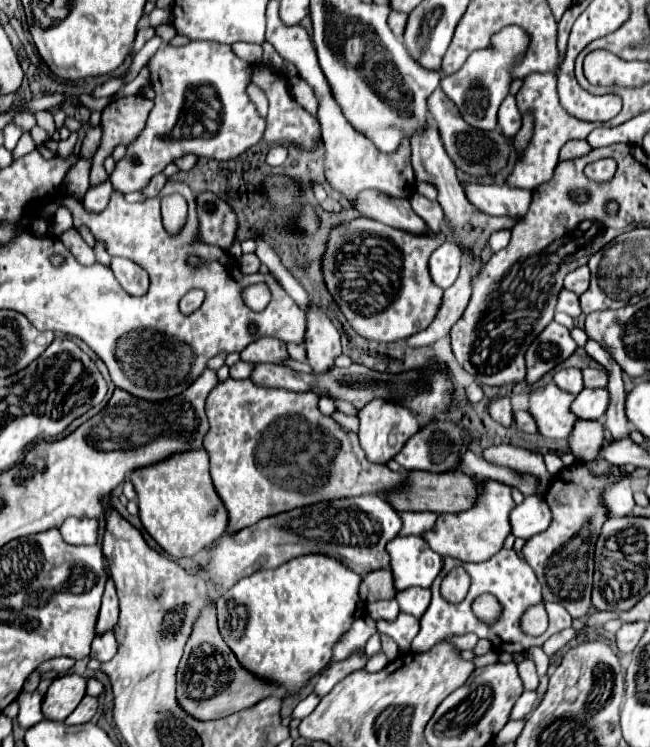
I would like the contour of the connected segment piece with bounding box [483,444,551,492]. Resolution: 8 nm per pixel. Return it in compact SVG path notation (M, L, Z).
M499 444L499 446L489 446L483 456L499 466L509 466L517 472L527 472L539 478L541 482L541 492L543 488L547 488L547 480L551 480L551 474L545 468L543 462L543 454L541 452L531 452L519 446L511 446L511 444Z

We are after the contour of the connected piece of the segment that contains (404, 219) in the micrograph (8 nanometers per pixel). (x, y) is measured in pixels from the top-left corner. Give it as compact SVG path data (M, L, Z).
M367 190L359 194L353 206L359 214L379 220L387 226L393 226L417 236L431 234L429 226L411 210L409 200L391 200L391 196L383 196L381 192Z

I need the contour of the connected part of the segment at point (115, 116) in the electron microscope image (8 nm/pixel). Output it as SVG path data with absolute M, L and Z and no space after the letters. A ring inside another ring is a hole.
M129 96L109 104L103 110L101 124L103 124L103 140L99 150L93 156L91 168L91 184L103 182L109 174L103 170L103 162L107 156L113 154L115 146L123 144L129 146L137 136L143 132L147 124L147 116L153 108L153 102L143 96Z

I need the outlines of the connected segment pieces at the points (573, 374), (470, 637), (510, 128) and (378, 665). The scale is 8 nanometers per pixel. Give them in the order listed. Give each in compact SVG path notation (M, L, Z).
M577 368L557 370L555 376L553 376L553 382L555 382L561 390L565 390L565 392L569 392L569 394L575 394L575 392L583 390L583 380L581 380Z
M468 633L462 636L453 636L448 639L451 644L461 650L472 651L476 646L479 638L474 633Z
M511 94L503 100L499 108L499 126L507 138L515 136L515 132L519 132L521 128L521 112L515 104L515 96Z
M381 650L379 654L373 654L373 658L369 658L369 662L367 662L367 668L365 668L365 670L369 670L369 672L381 670L387 662L389 662L389 660L387 660L387 654Z

